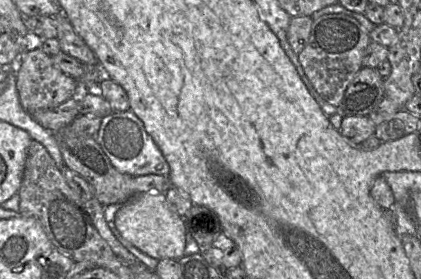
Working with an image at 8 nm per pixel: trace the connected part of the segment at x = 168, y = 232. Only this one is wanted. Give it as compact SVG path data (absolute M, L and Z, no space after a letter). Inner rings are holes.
M163 192L134 194L117 207L113 223L125 240L152 258L178 260L185 255L187 230L184 221L170 209Z

